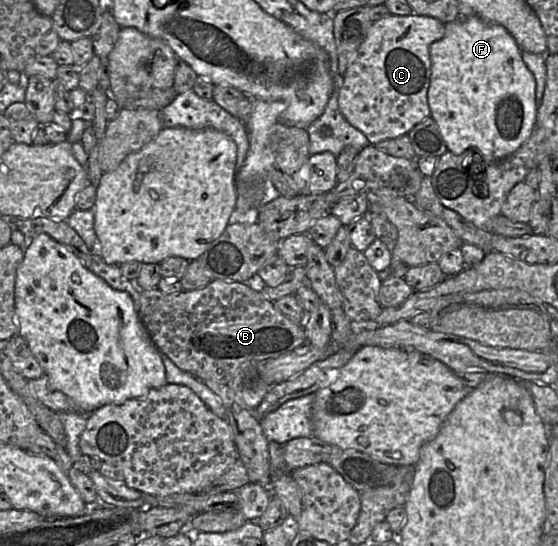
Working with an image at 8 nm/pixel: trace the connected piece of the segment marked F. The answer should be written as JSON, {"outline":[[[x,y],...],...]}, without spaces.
{"outline":[[[478,16],[459,18],[445,24],[445,34],[442,39],[430,45],[431,77],[427,93],[430,117],[436,122],[439,132],[447,146],[447,151],[461,155],[467,149],[479,152],[485,162],[496,162],[514,153],[530,137],[536,126],[537,105],[535,101],[536,82],[522,59],[522,51],[515,39],[505,27],[496,23],[489,23]]]}

